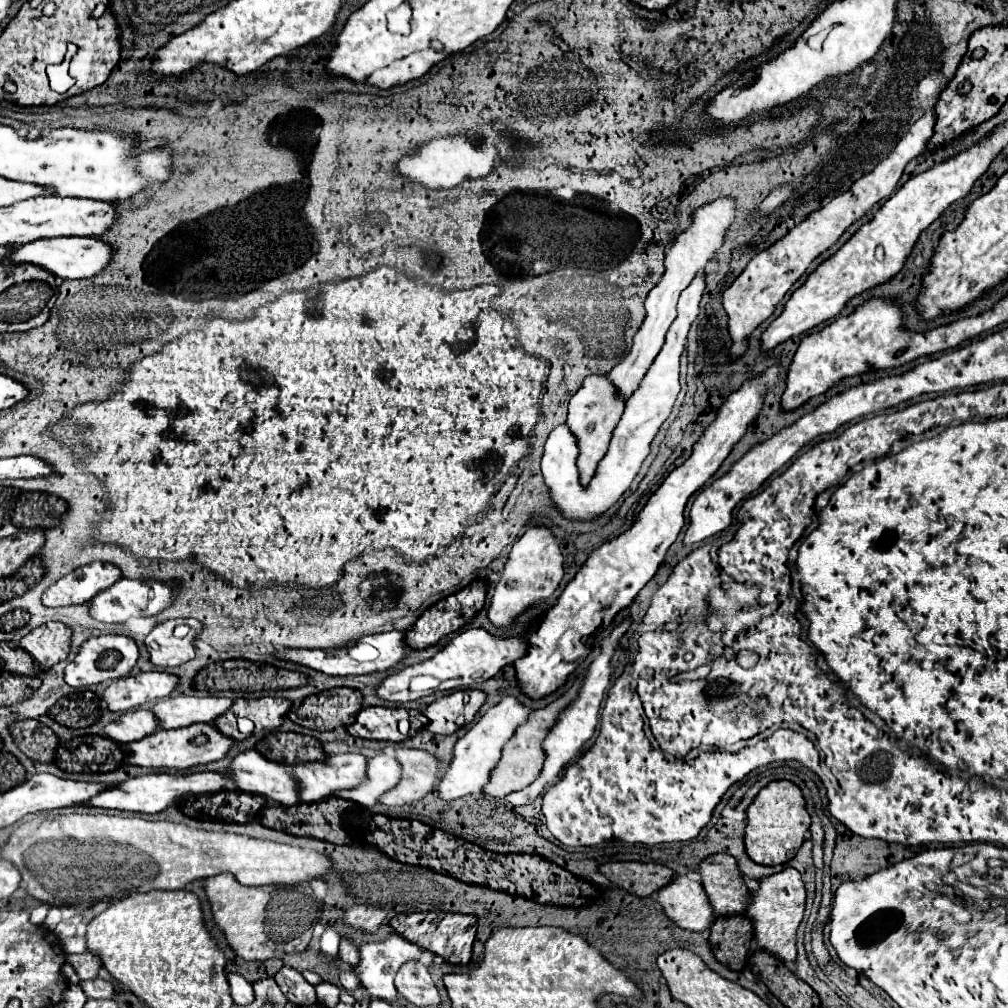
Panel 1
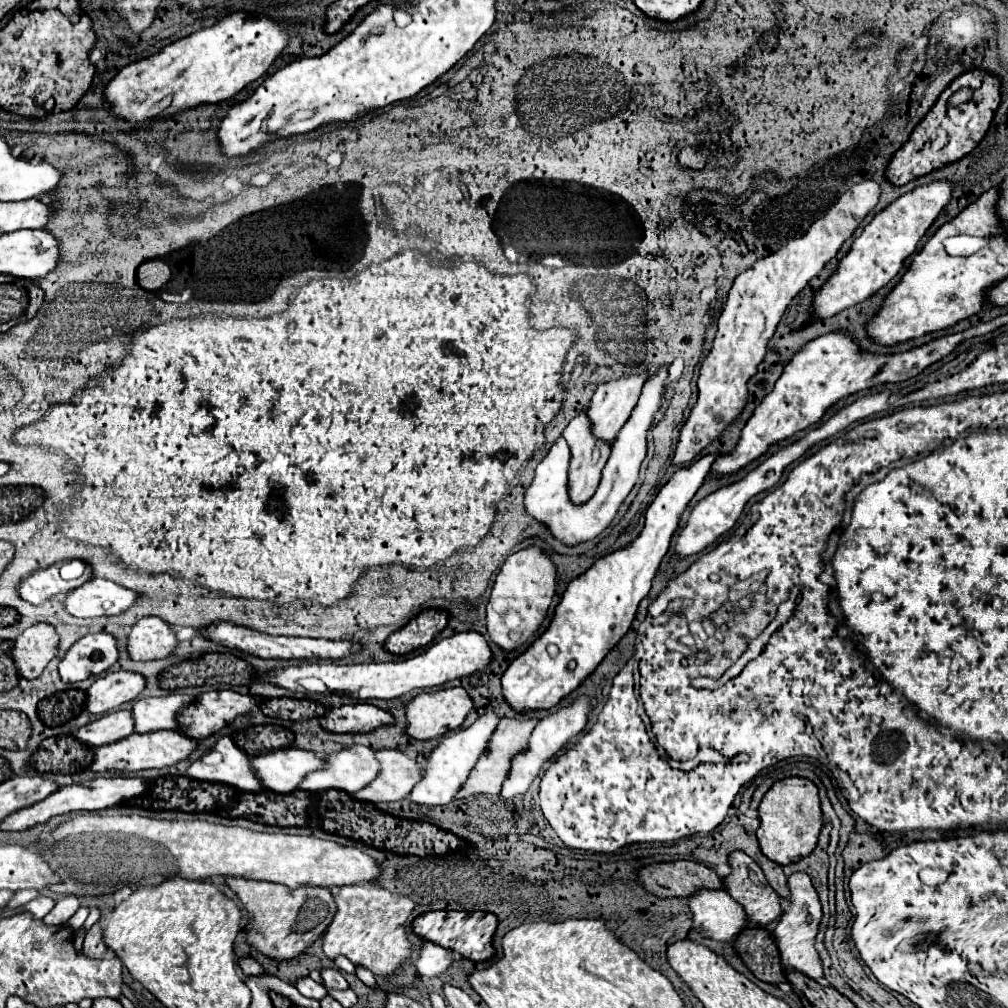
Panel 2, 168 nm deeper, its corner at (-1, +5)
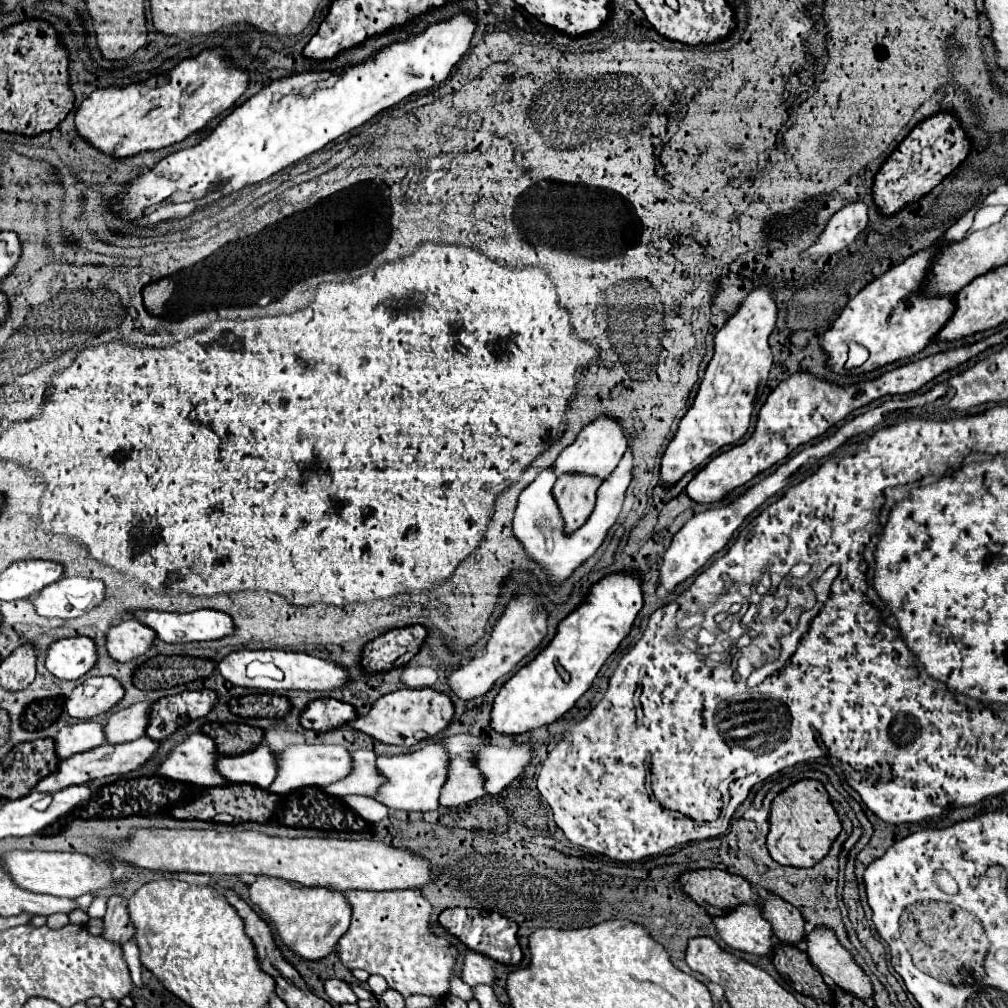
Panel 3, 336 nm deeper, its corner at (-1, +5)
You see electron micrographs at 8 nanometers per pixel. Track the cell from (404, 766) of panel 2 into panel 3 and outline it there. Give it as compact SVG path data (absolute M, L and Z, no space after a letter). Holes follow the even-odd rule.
M357 749L351 755L353 755L353 771L349 773L349 777L345 781L337 781L323 789L335 797L345 797L355 793L373 797L373 793L377 793L377 789L381 787L381 781L385 781L385 777L377 773L375 765L377 755L367 749Z

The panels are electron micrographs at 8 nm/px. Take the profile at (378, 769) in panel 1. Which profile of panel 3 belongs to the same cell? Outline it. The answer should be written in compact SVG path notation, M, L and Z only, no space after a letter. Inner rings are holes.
M293 745L277 753L277 765L279 765L277 779L273 781L269 791L287 795L299 787L309 787L309 785L323 787L323 785L331 785L333 781L345 779L353 769L353 757L341 745Z

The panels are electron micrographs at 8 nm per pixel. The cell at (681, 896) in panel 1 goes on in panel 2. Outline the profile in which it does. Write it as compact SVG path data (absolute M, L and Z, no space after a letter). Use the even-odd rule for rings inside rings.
M697 893L697 897L689 897L689 907L693 911L693 927L709 939L715 941L735 941L737 935L747 927L745 909L727 893Z

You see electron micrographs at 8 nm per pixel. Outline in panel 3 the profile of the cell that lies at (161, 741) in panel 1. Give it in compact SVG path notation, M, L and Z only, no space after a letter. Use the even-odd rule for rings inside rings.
M141 737L141 739L125 743L125 745L101 745L97 749L89 749L85 753L77 753L77 757L69 757L65 761L61 761L59 769L55 773L51 773L49 777L41 779L37 783L37 791L55 793L55 791L61 791L61 789L65 789L69 785L81 785L81 783L87 783L87 781L97 779L97 777L107 777L107 775L135 771L135 769L143 767L147 761L151 761L157 755L159 747L161 747L159 741L155 741L151 737Z

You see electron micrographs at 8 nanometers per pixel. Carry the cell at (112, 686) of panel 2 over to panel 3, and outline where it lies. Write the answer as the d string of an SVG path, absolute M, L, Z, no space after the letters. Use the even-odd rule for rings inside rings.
M89 677L71 693L67 701L67 713L75 719L93 719L101 713L107 713L123 697L125 689L115 677Z

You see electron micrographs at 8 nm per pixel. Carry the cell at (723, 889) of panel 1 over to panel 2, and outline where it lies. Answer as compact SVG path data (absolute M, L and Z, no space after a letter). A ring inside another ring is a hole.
M735 851L729 859L735 869L731 877L725 877L725 891L739 901L753 927L767 927L783 915L781 899L767 883L761 867L743 851Z

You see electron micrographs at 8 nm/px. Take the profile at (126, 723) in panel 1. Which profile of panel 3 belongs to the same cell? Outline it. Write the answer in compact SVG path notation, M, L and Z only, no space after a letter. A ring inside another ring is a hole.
M81 721L75 725L63 727L55 735L57 755L59 759L67 759L75 753L83 753L95 749L105 743L105 725L99 721Z

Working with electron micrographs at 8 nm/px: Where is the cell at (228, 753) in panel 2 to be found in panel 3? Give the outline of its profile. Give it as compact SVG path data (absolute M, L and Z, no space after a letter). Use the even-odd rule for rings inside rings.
M189 735L159 765L159 773L175 781L203 785L203 787L229 785L229 781L225 781L221 773L217 773L217 757L219 753L211 737Z

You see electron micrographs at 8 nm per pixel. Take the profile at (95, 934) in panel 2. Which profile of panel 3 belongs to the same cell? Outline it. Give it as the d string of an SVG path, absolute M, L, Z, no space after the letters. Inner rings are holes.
M113 895L107 901L107 913L103 917L103 933L99 937L105 937L109 941L115 941L123 945L133 937L133 925L127 915L125 899L119 895Z

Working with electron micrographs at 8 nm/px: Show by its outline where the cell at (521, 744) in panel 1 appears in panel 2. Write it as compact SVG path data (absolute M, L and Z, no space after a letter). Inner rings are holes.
M529 717L501 719L497 729L493 731L491 739L487 741L485 753L479 757L479 761L471 769L467 781L463 783L463 787L459 789L455 799L463 799L463 797L469 797L469 795L499 795L501 785L505 781L505 773L509 773L509 761L511 761L513 753L521 753L521 749L525 749L527 741L529 741L529 733L533 731L535 725L537 725L537 719L529 719Z

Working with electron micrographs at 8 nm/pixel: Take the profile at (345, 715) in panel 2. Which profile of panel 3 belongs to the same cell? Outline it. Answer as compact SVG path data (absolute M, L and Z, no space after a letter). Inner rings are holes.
M337 699L311 701L301 713L301 725L313 731L333 731L353 719L357 719L355 707Z

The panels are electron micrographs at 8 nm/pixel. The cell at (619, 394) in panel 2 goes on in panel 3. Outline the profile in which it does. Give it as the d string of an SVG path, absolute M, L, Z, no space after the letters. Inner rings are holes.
M597 415L591 423L587 423L579 431L577 439L559 453L559 457L555 461L555 471L557 471L557 475L573 471L573 473L599 475L601 479L605 479L617 467L625 449L627 449L627 437L625 437L621 421L611 415Z

